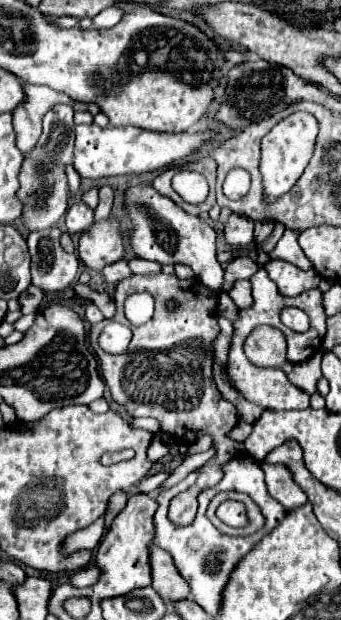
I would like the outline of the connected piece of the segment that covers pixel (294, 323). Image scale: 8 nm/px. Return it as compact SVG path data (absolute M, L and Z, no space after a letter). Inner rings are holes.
M286 307L286 309L282 309L280 319L282 319L282 323L284 323L286 327L290 327L290 329L294 329L294 331L306 331L306 329L310 327L308 317L306 317L300 309L296 309L296 307Z

